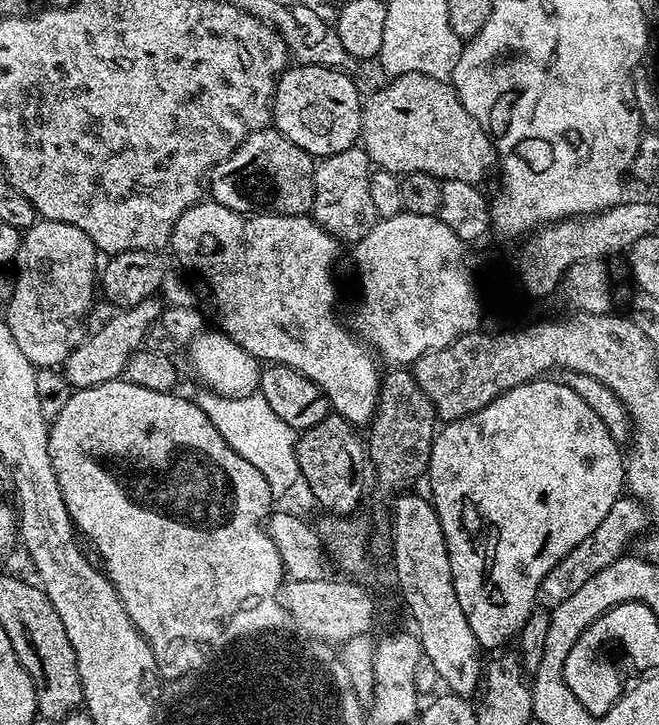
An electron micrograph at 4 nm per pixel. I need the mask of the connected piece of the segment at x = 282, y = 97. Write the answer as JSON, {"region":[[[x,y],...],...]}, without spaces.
{"region":[[[313,64],[289,66],[276,81],[276,95],[272,98],[271,123],[294,146],[306,150],[313,158],[337,156],[342,150],[353,147],[360,140],[362,119],[362,95],[347,71],[323,68]]]}

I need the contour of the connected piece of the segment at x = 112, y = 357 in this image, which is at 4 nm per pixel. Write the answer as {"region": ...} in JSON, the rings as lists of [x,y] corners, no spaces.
{"region":[[[159,295],[147,296],[133,308],[125,308],[112,314],[116,316],[110,317],[93,336],[92,333],[85,335],[83,342],[71,352],[62,365],[62,373],[73,389],[93,388],[111,380],[121,379],[127,360],[145,343],[144,335],[152,327],[157,327],[158,321],[165,312],[166,304],[160,299]]]}

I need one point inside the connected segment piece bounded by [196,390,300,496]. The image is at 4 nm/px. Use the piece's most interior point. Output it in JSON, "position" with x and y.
{"position":[250,427]}

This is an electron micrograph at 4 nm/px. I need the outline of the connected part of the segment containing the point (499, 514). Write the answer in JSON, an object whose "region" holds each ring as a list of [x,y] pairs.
{"region":[[[537,378],[529,380],[527,384],[519,384],[517,388],[511,388],[510,391],[502,393],[498,398],[494,398],[480,412],[474,413],[473,416],[466,416],[463,420],[454,420],[445,423],[443,427],[437,431],[435,440],[432,441],[432,453],[430,454],[430,462],[426,473],[428,484],[432,487],[430,499],[432,505],[436,507],[436,513],[440,519],[440,525],[444,531],[444,541],[448,547],[448,557],[450,558],[450,574],[454,582],[454,590],[458,594],[458,602],[462,606],[462,610],[466,614],[466,622],[470,622],[470,630],[474,630],[474,638],[478,638],[481,649],[496,648],[499,644],[504,644],[508,639],[515,637],[519,633],[520,628],[530,618],[530,614],[534,611],[536,604],[536,591],[542,582],[542,578],[546,578],[546,574],[550,574],[550,570],[554,570],[554,566],[558,566],[558,562],[562,558],[566,558],[566,554],[570,554],[570,550],[574,550],[574,546],[578,546],[578,542],[582,542],[582,538],[586,538],[594,530],[594,526],[598,526],[598,522],[602,522],[602,518],[606,518],[606,510],[610,510],[610,506],[614,506],[614,502],[620,499],[626,488],[624,478],[624,469],[626,467],[625,457],[622,455],[621,445],[616,443],[615,438],[606,430],[606,426],[602,426],[602,418],[598,418],[598,414],[594,414],[594,410],[590,410],[590,406],[586,406],[586,402],[582,402],[582,398],[578,398],[578,394],[574,394],[574,390],[570,390],[566,386],[562,386],[555,378]]]}

